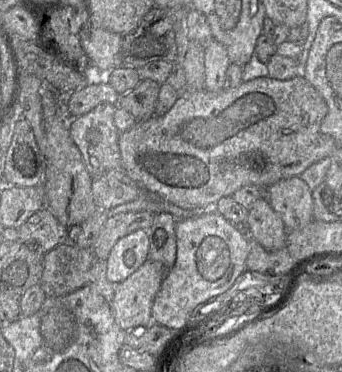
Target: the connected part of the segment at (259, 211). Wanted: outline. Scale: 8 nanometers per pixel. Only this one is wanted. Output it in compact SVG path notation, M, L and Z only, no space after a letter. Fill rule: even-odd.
M259 198L253 203L248 210L247 223L251 242L260 244L268 251L286 247L287 229L284 221L267 200Z

